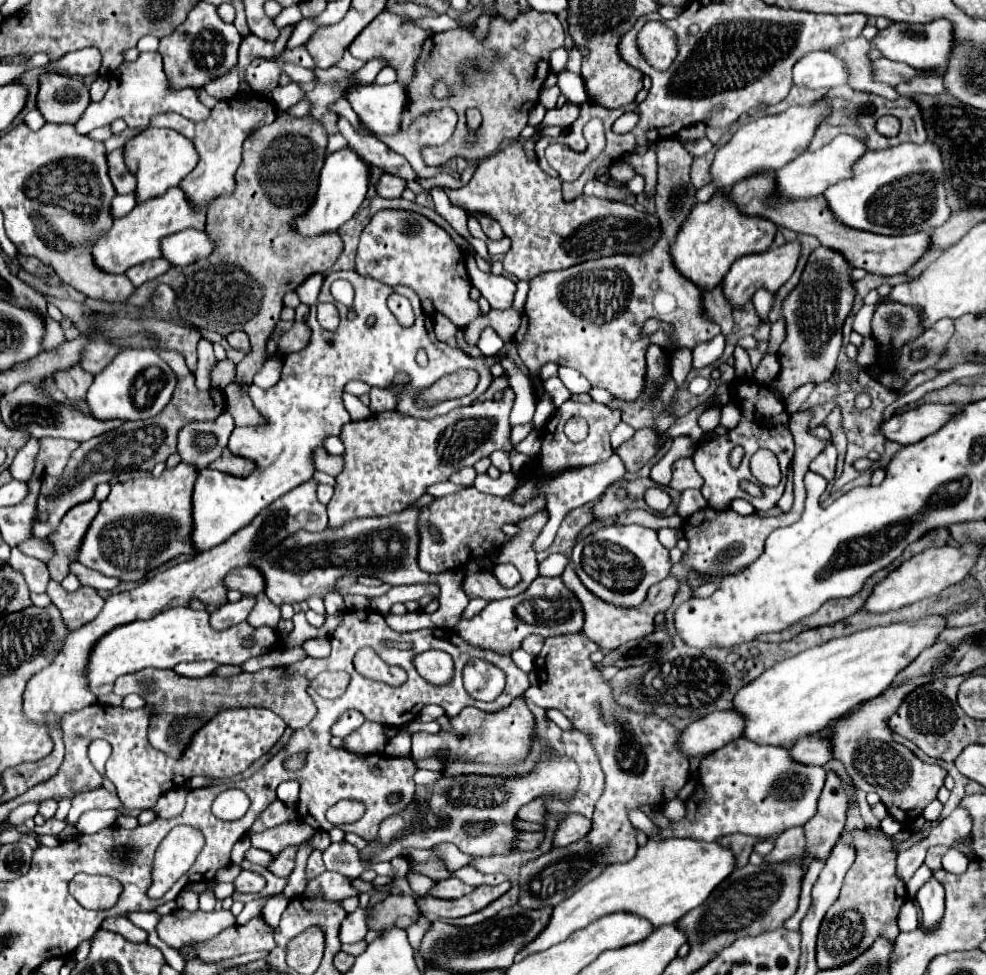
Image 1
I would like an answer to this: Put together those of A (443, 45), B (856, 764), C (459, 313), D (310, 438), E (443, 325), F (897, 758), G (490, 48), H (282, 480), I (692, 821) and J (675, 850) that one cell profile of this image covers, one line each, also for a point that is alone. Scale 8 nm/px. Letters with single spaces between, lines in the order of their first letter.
A G
B F
C
D H
E
I
J

